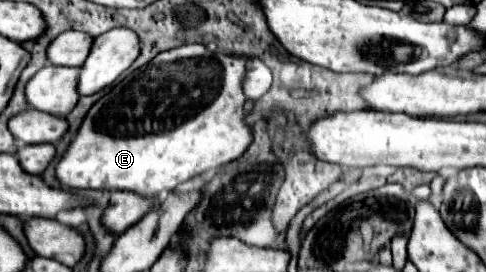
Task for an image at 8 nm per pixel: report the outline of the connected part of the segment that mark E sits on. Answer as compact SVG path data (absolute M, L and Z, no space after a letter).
M185 44L179 48L171 48L167 52L161 52L155 60L151 60L149 64L145 64L143 68L139 68L139 82L135 74L127 74L123 76L113 90L109 90L105 96L101 96L101 100L97 100L89 112L85 114L77 136L71 140L71 144L67 146L67 150L63 152L61 160L55 166L55 178L59 180L61 186L65 188L93 188L93 190L129 190L135 192L143 198L157 198L163 192L171 192L177 184L187 182L199 174L205 174L213 168L219 168L227 162L233 162L235 158L239 158L245 148L251 142L251 130L249 126L243 124L243 106L247 102L243 90L241 90L241 82L245 76L245 60L243 58L235 58L235 56L215 56L211 54L203 44Z

